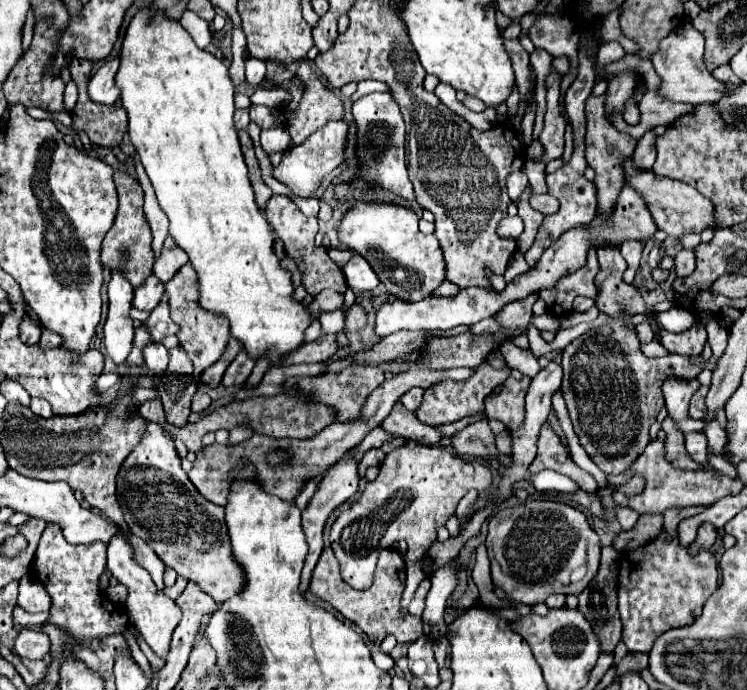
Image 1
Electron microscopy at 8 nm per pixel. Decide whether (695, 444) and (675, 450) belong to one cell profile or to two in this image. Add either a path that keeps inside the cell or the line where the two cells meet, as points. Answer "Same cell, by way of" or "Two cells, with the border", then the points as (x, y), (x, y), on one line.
Two cells, with the border (684, 436), (685, 447), (688, 451), (688, 454), (690, 454), (690, 456), (694, 459), (694, 462), (697, 462), (701, 466), (701, 469)

